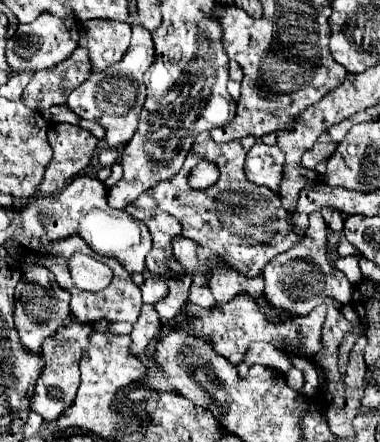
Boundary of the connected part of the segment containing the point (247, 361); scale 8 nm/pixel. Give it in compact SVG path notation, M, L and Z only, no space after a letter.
M251 343L249 345L247 355L245 355L245 359L243 359L241 365L243 367L251 367L253 363L279 369L281 373L287 373L293 367L291 361L289 361L289 357L287 357L287 353L275 349L271 343Z

